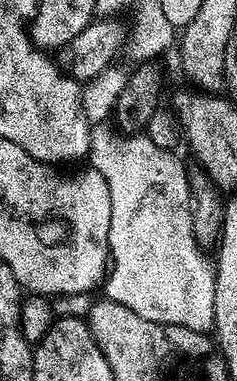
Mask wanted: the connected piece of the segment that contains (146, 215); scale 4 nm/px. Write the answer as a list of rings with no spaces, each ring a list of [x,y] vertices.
[[[97,125],[92,128],[87,156],[88,162],[93,162],[90,163],[92,170],[103,173],[107,189],[111,189],[111,266],[103,283],[104,294],[119,305],[127,305],[131,313],[147,317],[147,321],[170,323],[192,331],[212,332],[215,317],[215,271],[210,260],[209,263],[205,260],[206,252],[195,241],[191,182],[185,176],[174,152],[159,149],[159,145],[155,145],[155,141],[151,141],[144,133],[128,135],[118,133],[110,127]]]

